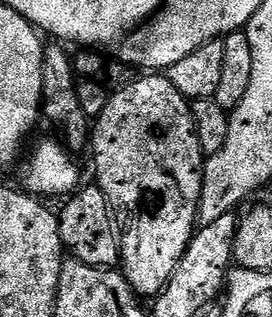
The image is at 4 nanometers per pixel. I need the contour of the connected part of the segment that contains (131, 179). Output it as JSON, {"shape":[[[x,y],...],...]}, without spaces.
{"shape":[[[167,75],[145,76],[148,76],[145,80],[133,79],[109,95],[106,110],[95,117],[90,132],[90,153],[96,163],[95,183],[106,194],[115,215],[122,221],[119,267],[137,297],[155,298],[166,286],[170,274],[174,274],[174,266],[178,266],[192,240],[192,233],[198,227],[206,157],[198,146],[189,101],[174,90]]]}

